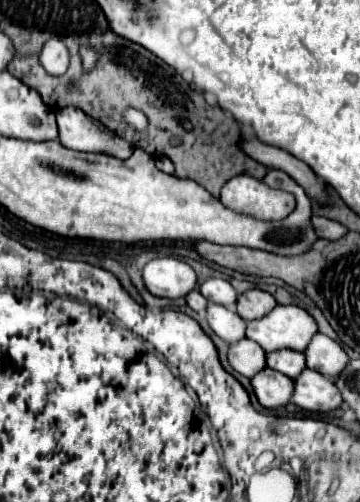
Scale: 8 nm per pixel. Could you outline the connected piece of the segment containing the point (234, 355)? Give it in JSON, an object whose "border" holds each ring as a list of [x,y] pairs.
{"border":[[[240,339],[228,347],[230,367],[244,377],[252,377],[256,375],[256,371],[262,371],[266,367],[264,355],[264,349],[250,339]]]}

